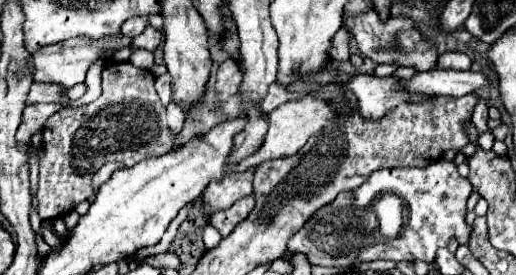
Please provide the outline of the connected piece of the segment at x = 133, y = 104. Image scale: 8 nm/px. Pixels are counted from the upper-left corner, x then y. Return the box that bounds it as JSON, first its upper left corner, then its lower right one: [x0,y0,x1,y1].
[39,61,175,221]

